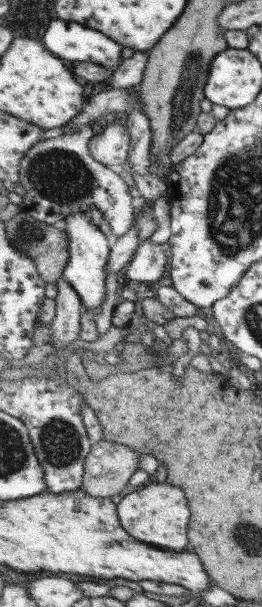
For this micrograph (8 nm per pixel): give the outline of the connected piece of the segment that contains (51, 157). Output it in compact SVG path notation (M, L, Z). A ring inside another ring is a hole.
M90 125L74 135L63 134L57 138L42 140L22 159L21 185L26 193L24 208L32 219L46 224L61 225L68 216L96 206L108 220L115 238L131 231L135 223L137 201L130 196L130 182L120 177L117 169L106 167L92 157L90 142L96 134Z

